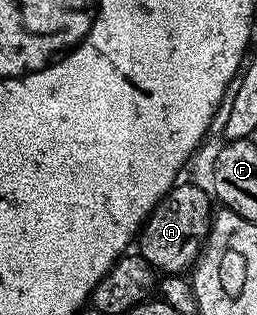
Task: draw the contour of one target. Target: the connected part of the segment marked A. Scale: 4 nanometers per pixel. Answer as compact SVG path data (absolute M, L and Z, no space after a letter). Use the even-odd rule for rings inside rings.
M176 182L166 197L155 206L137 236L138 254L156 272L168 275L179 275L194 268L195 260L207 242L207 232L211 229L213 218L212 196L208 192L207 196L195 183L183 182Z

